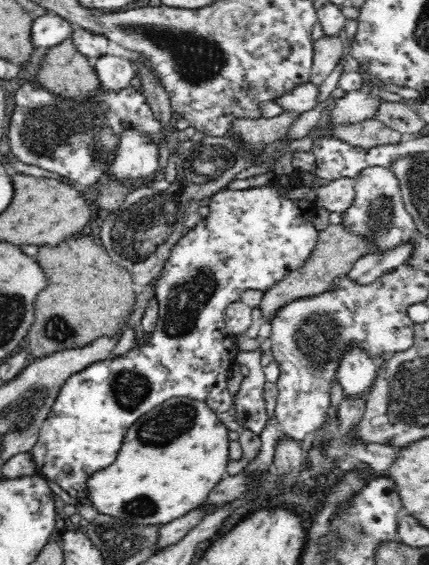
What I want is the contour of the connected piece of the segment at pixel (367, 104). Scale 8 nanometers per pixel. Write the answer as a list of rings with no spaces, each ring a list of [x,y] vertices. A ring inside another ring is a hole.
[[[366,84],[359,90],[346,92],[346,95],[335,103],[329,125],[356,123],[356,121],[374,117],[376,109],[382,101],[378,97],[369,95],[368,88],[369,86]]]

